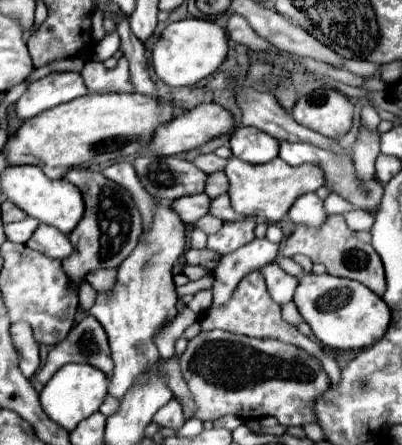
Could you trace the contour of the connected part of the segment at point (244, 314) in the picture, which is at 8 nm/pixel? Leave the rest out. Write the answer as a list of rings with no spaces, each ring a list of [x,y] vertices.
[[[253,271],[249,275],[245,275],[241,279],[241,283],[237,285],[237,289],[233,291],[231,299],[221,305],[221,307],[215,307],[211,305],[203,315],[201,315],[201,331],[211,331],[211,329],[223,329],[223,331],[229,331],[229,333],[237,333],[237,335],[247,335],[247,337],[257,337],[257,339],[277,339],[277,341],[283,341],[283,343],[291,343],[303,351],[307,351],[309,355],[317,357],[321,363],[323,363],[323,369],[325,373],[329,375],[331,383],[337,383],[339,381],[339,367],[335,363],[335,359],[331,359],[329,355],[323,353],[323,349],[309,337],[305,337],[303,333],[297,331],[297,327],[289,325],[287,321],[283,321],[281,317],[281,307],[269,297],[267,293],[267,287],[265,287],[265,281],[261,277],[259,271]]]

